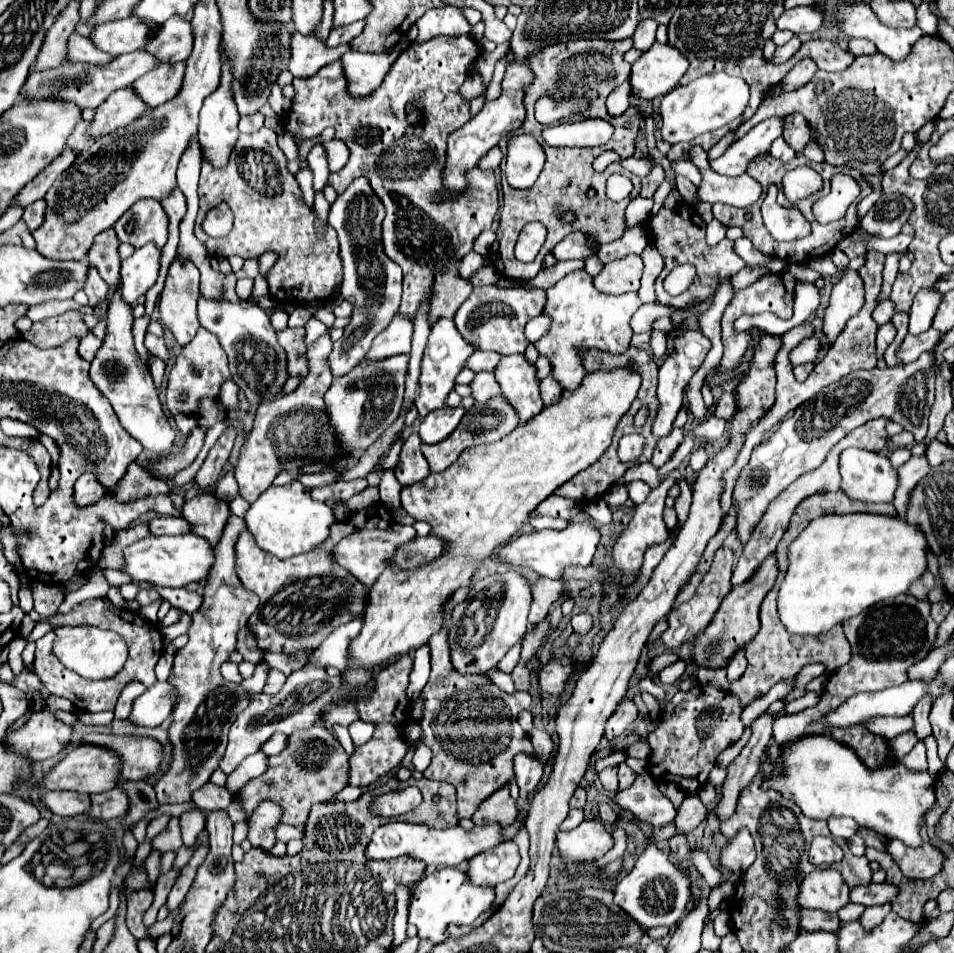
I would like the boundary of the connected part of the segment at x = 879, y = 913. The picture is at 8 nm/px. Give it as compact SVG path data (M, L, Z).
M890 903L884 905L874 905L874 907L866 907L860 921L864 923L864 927L876 927L888 913L890 913Z

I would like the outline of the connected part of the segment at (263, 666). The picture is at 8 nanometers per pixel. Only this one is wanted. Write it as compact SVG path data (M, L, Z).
M260 661L260 663L256 665L256 671L254 671L254 675L252 675L252 677L248 679L245 679L242 682L243 688L250 695L261 692L262 687L264 687L264 683L266 683L266 677L268 677L268 671L270 671L268 663L266 663L266 661Z

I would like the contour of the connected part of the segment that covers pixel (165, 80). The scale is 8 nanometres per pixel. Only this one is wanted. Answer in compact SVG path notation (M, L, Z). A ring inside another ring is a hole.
M164 63L136 79L132 83L132 89L148 107L158 107L170 101L180 91L182 77L184 63Z

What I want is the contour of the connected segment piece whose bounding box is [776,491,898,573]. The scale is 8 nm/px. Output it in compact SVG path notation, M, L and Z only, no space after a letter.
M818 493L812 495L808 499L804 499L792 519L790 525L784 533L784 537L778 543L776 549L776 561L778 561L778 569L780 573L786 573L788 569L788 559L786 559L786 549L788 545L800 535L800 531L816 517L828 515L828 513L874 513L874 515L890 515L890 517L898 517L898 511L894 509L892 503L884 503L884 505L876 505L876 503L862 503L862 501L852 501L846 495L838 493Z

